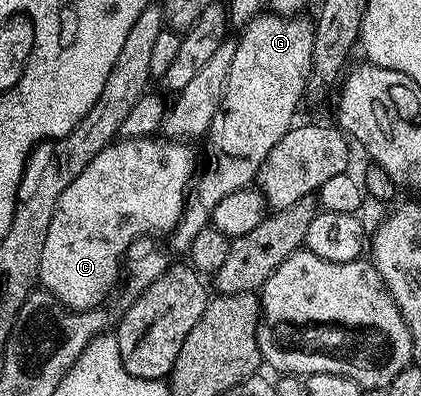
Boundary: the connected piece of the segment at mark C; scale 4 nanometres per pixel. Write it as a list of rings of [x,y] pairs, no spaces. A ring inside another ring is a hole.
[[[155,136],[145,138],[119,138],[106,146],[101,152],[97,152],[97,156],[93,156],[93,160],[87,162],[87,166],[77,176],[77,180],[73,180],[73,184],[69,184],[69,188],[65,188],[65,192],[61,192],[61,196],[57,200],[57,208],[53,212],[53,220],[49,224],[49,236],[45,240],[45,248],[41,252],[41,268],[39,269],[39,282],[42,289],[48,290],[53,296],[57,296],[57,300],[61,300],[70,310],[93,310],[104,305],[103,297],[110,292],[118,280],[119,274],[121,278],[121,263],[124,261],[127,249],[135,243],[138,238],[144,236],[159,236],[162,230],[174,231],[179,225],[179,218],[183,214],[183,203],[186,199],[188,189],[193,181],[193,175],[196,173],[195,154],[190,150],[188,143],[183,140],[162,140]]]

